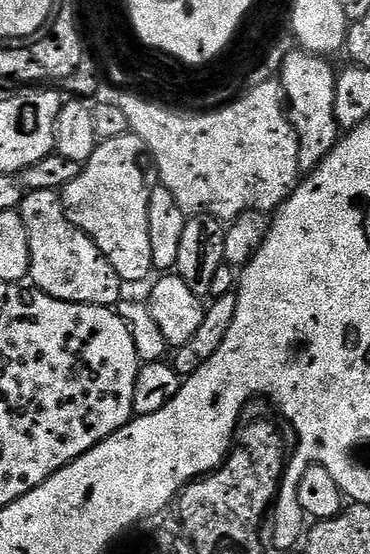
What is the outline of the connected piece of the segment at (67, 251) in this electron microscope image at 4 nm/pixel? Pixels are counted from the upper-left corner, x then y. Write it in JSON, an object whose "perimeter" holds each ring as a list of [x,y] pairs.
{"perimeter":[[[29,191],[23,196],[20,206],[22,222],[28,231],[30,252],[30,276],[33,288],[68,303],[81,305],[117,306],[123,300],[124,282],[112,263],[104,259],[100,247],[84,235],[68,219],[58,193],[52,191]]]}

